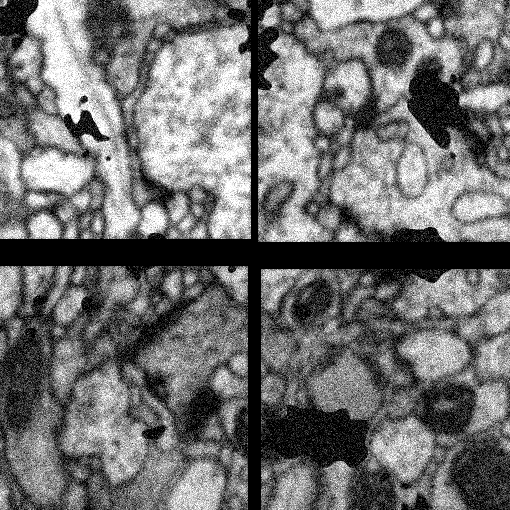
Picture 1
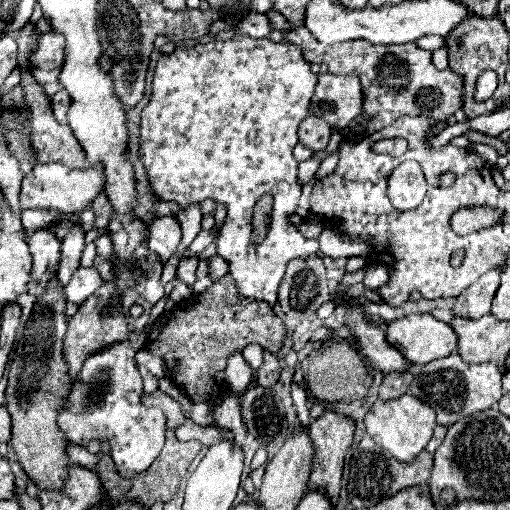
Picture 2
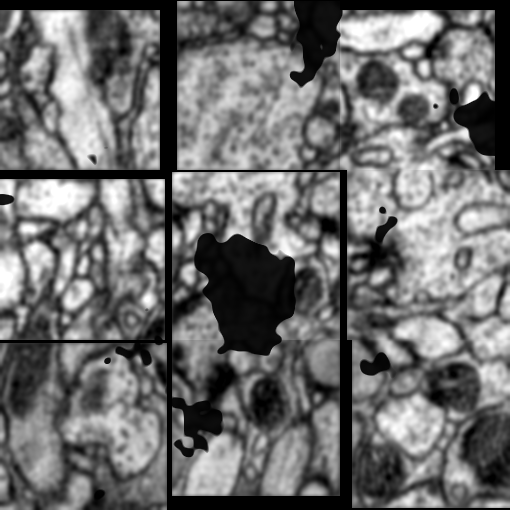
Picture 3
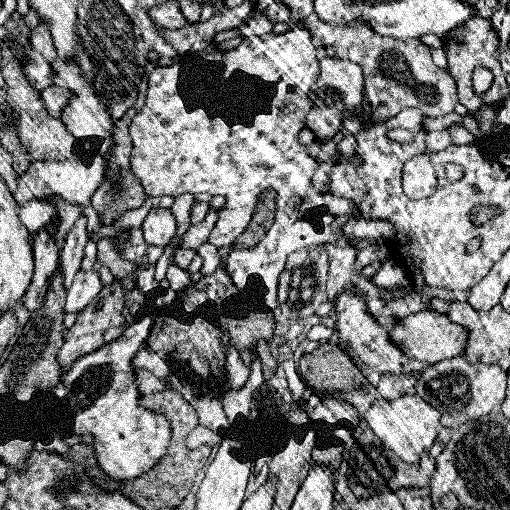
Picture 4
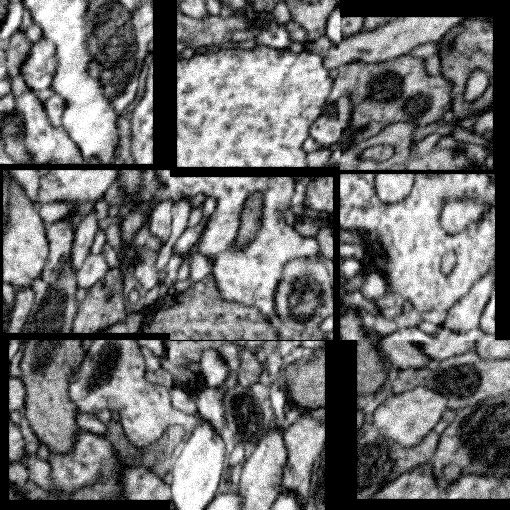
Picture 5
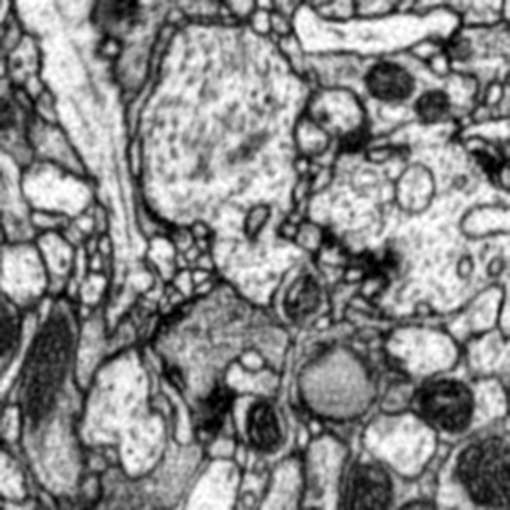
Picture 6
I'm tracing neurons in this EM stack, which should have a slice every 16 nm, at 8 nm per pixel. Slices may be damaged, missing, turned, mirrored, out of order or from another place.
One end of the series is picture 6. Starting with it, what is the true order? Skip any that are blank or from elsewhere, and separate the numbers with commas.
6, 1, 3, 2, 5, 4

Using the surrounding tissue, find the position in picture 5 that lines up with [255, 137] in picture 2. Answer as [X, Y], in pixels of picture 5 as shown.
[266, 133]

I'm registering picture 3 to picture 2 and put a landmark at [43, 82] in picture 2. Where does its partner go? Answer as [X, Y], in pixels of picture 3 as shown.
[33, 92]

